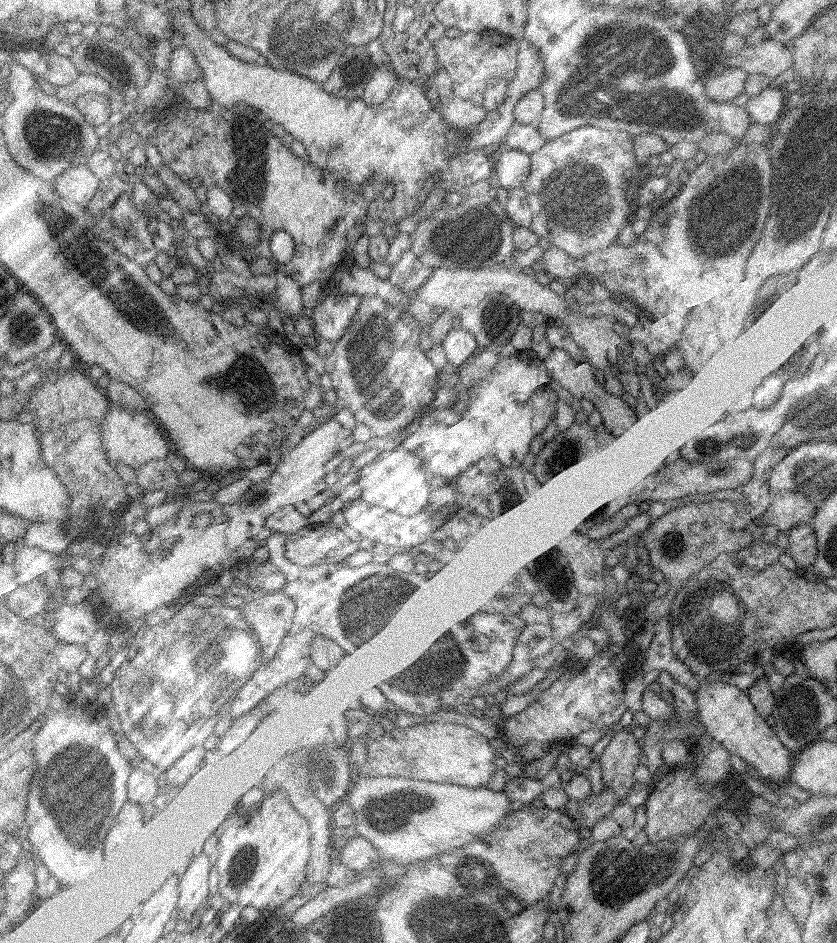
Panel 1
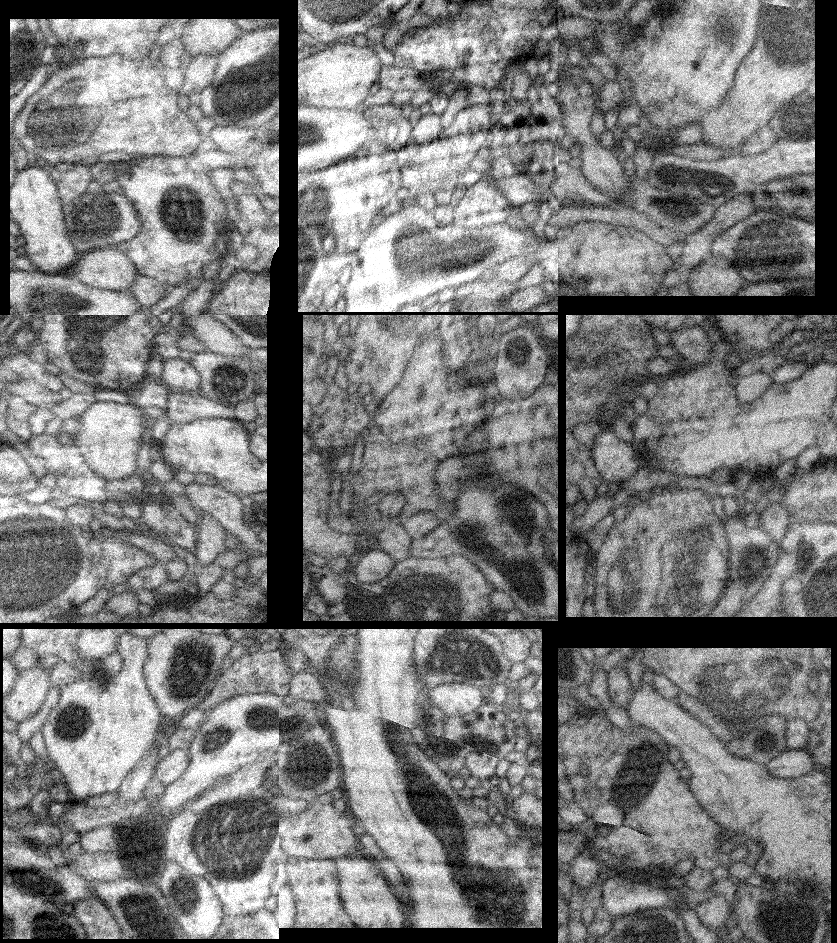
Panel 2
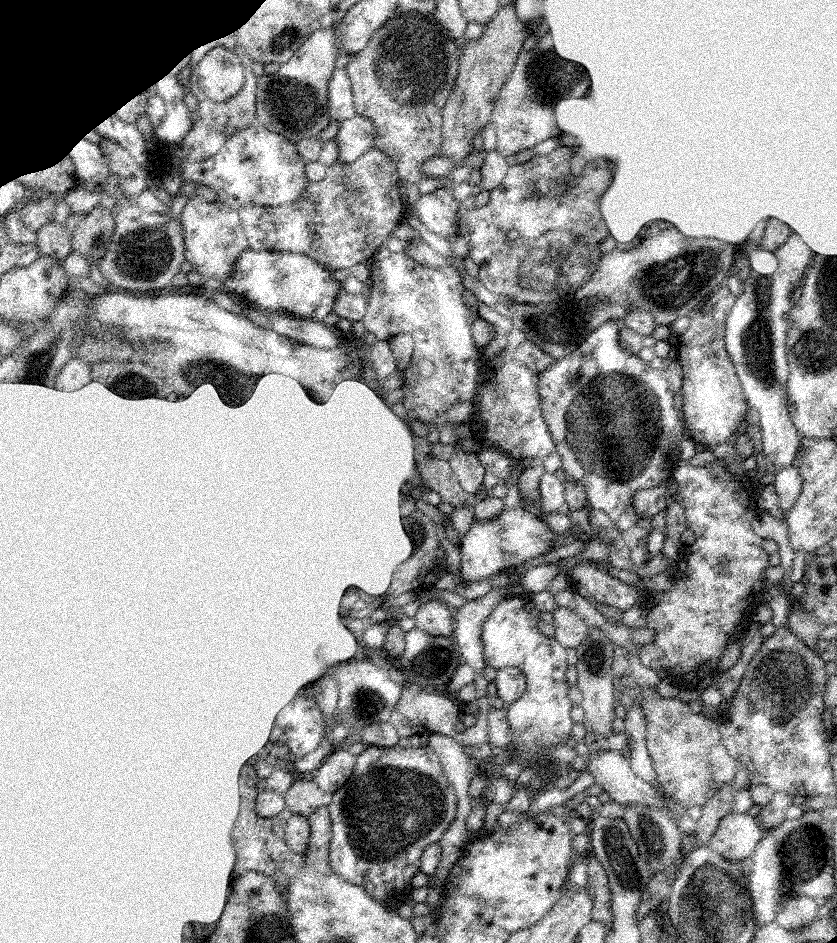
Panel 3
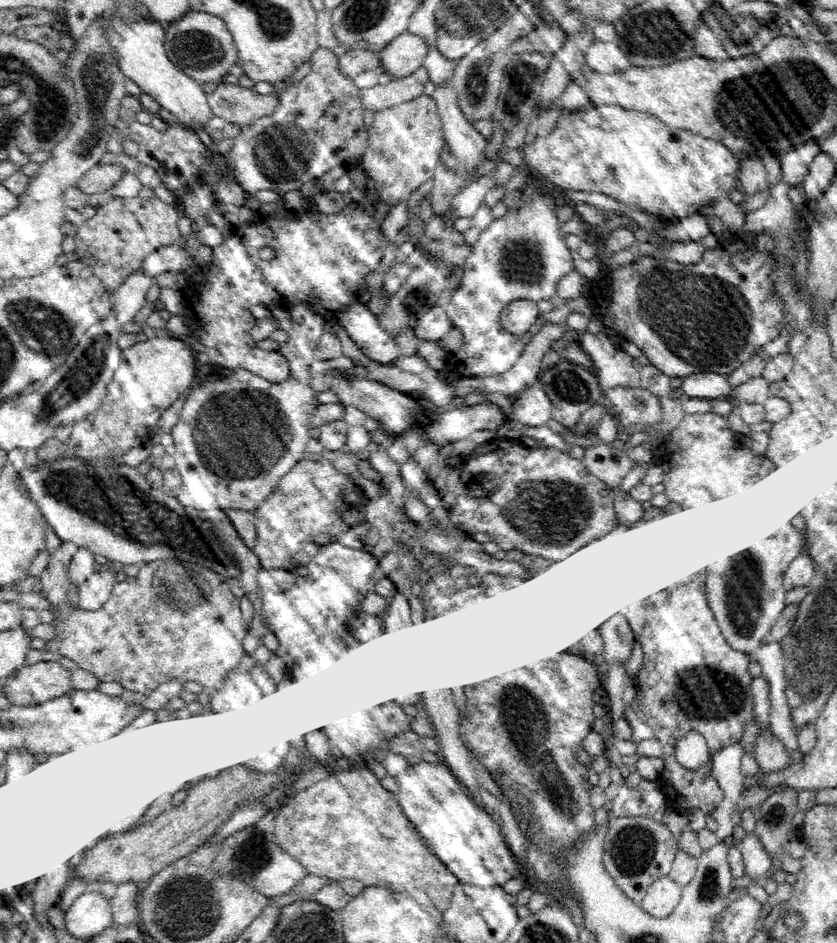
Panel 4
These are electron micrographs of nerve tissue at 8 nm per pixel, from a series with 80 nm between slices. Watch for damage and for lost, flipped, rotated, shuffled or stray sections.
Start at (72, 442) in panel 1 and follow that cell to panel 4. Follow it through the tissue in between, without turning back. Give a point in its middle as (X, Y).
(351, 831)

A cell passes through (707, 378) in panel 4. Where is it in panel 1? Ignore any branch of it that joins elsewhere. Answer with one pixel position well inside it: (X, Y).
(512, 166)

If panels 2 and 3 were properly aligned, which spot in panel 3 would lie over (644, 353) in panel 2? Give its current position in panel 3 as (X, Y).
(343, 257)

